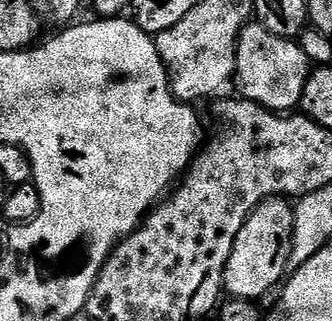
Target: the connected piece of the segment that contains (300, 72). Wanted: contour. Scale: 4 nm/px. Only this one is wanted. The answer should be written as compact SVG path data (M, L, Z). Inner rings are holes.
M253 20L242 28L236 45L235 85L240 85L239 97L248 98L267 110L292 112L302 100L302 88L306 80L310 63L306 52L302 52L299 41L282 36L274 36L270 28L261 26Z

